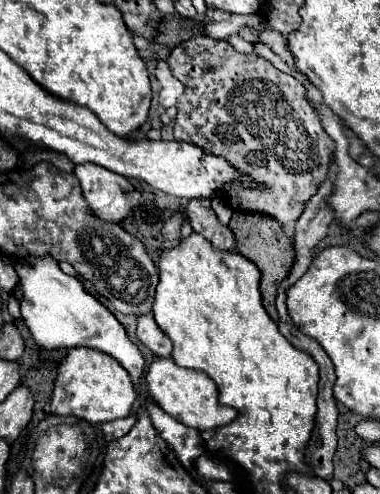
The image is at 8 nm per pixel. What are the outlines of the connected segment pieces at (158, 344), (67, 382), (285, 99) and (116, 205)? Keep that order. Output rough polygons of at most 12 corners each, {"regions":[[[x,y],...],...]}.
{"regions":[[[151,314],[137,320],[137,338],[155,356],[171,356],[171,340]],[[69,348],[51,412],[91,424],[127,418],[135,386],[109,354]],[[197,36],[175,138],[257,184],[225,188],[281,226],[329,174],[333,138],[297,78]],[[77,164],[93,216],[123,222],[139,204],[133,184],[97,164]]]}

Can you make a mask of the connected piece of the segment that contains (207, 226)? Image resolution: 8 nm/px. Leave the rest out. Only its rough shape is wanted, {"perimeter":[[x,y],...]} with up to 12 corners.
{"perimeter":[[209,198],[187,204],[193,232],[213,248],[235,248],[233,232],[217,220]]}

